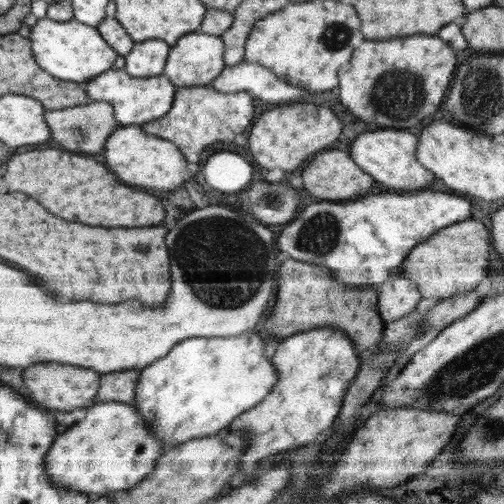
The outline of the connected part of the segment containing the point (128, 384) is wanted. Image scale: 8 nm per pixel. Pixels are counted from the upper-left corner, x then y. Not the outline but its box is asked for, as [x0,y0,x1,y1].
[96,369,140,402]

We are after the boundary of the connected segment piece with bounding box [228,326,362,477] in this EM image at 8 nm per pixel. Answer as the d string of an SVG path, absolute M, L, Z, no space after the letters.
M328 326L286 338L278 344L271 358L278 381L256 407L236 417L228 426L229 430L242 432L248 440L248 448L238 464L240 477L254 473L260 460L306 446L324 430L332 428L341 412L342 400L362 364L361 355L347 334Z

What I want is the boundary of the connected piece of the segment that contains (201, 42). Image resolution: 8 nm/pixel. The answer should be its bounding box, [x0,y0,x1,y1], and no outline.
[163,31,226,87]

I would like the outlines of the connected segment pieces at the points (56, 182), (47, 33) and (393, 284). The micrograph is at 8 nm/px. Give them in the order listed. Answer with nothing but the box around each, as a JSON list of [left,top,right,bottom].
[[2,148,164,228],[29,16,119,83],[377,276,423,323]]

